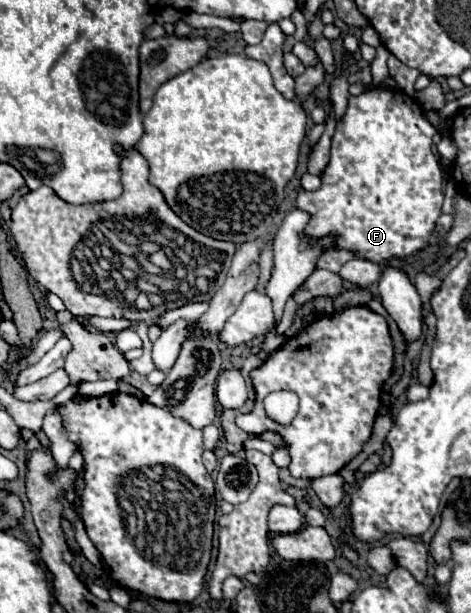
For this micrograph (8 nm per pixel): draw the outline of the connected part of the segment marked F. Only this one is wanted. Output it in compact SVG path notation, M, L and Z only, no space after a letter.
M371 87L357 97L351 95L347 111L339 119L335 135L331 139L331 159L329 159L329 165L325 167L325 171L321 173L321 187L317 191L299 191L299 195L297 195L297 209L307 211L311 215L311 219L305 227L305 235L311 239L321 239L321 237L327 237L333 233L335 249L347 249L355 257L367 259L367 261L377 263L377 265L387 265L391 259L403 259L403 257L411 257L411 255L423 251L429 245L427 241L435 229L437 219L441 217L441 205L445 199L445 195L443 195L443 171L441 171L439 159L433 153L433 135L435 135L435 127L429 125L429 121L423 117L419 107L405 95L399 95L399 93L383 89L383 87Z

